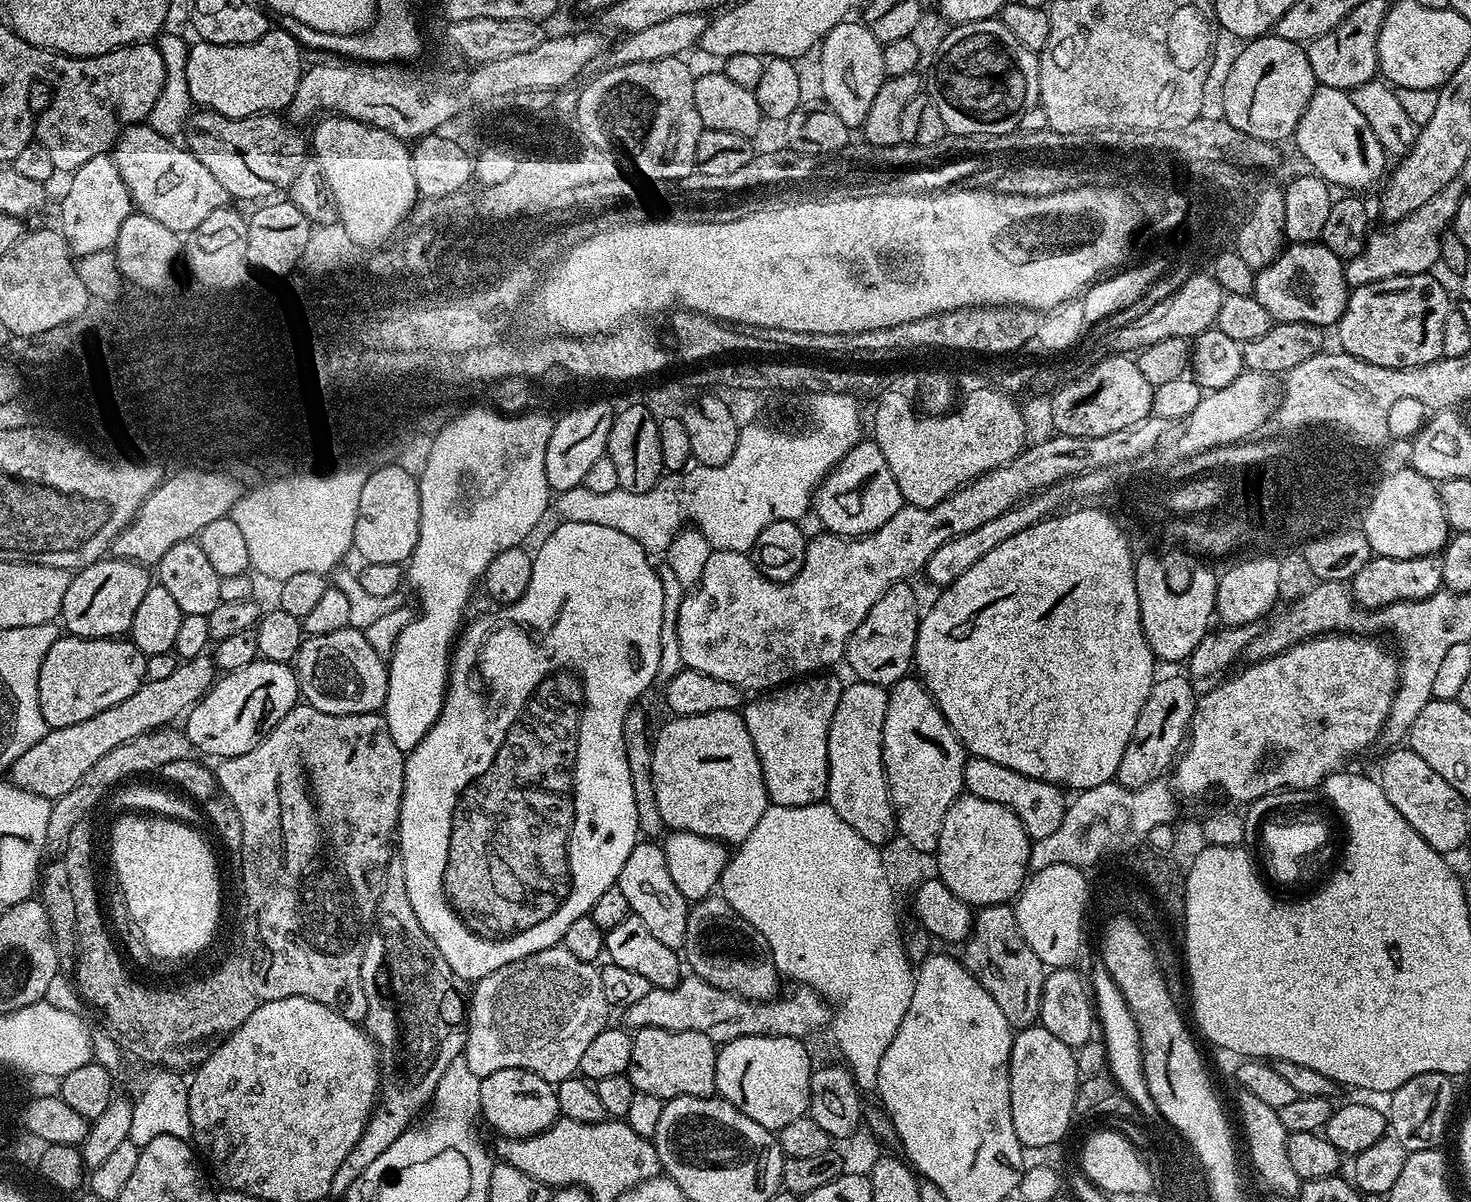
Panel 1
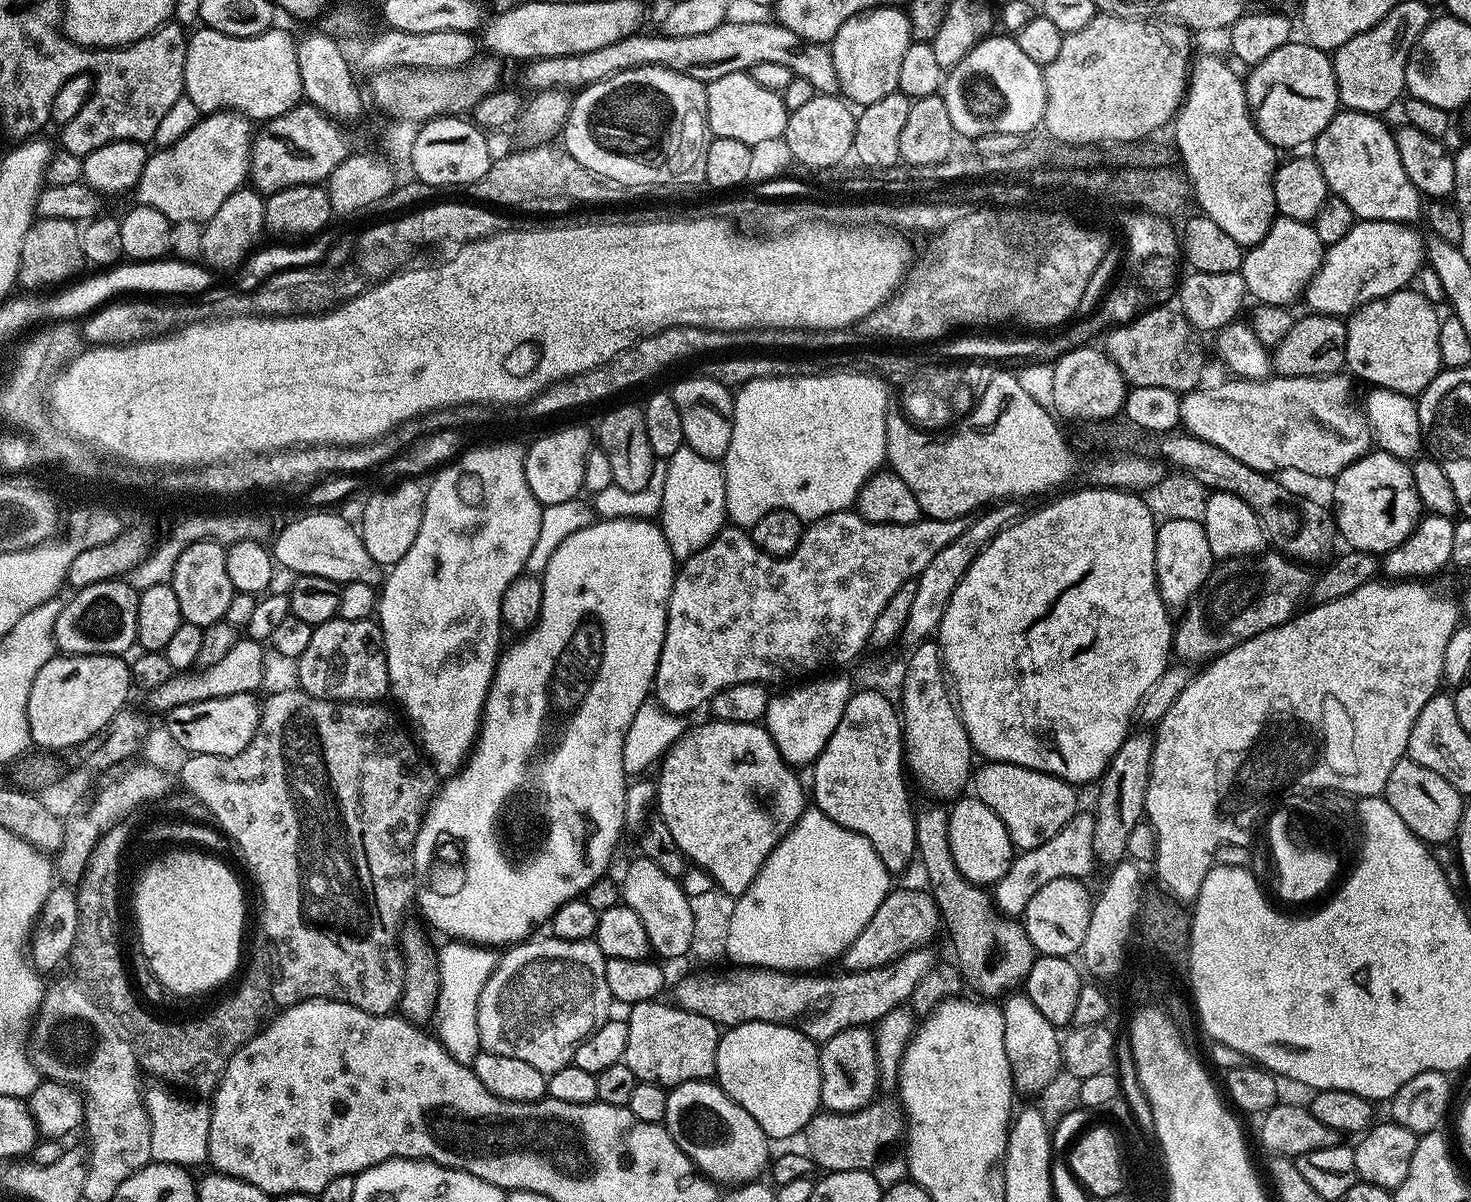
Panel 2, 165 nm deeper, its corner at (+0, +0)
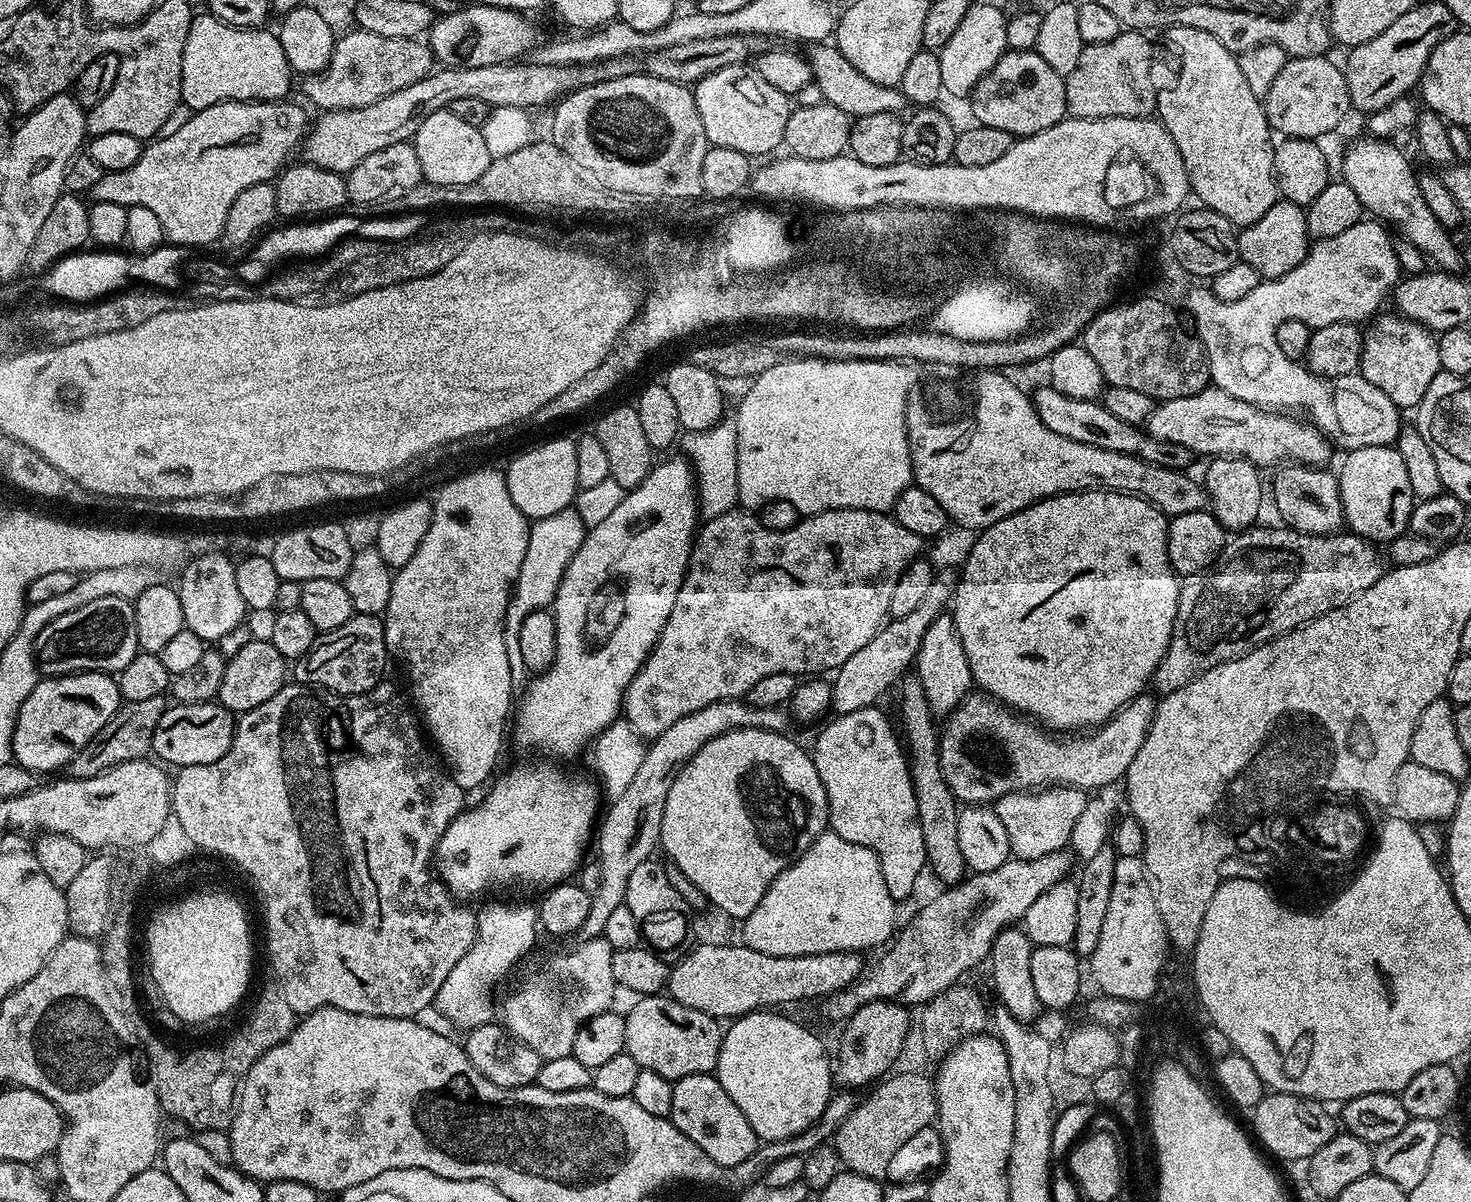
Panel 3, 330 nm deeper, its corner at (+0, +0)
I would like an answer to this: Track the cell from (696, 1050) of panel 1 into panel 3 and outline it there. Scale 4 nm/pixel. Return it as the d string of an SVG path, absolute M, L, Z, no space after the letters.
M667 994L641 996L635 1002L624 1016L624 1046L640 1069L654 1070L654 1074L662 1074L662 1078L673 1082L694 1074L715 1073L724 1041L722 1024L717 1017L702 1010L690 1010L690 1006L682 1006L682 1002Z

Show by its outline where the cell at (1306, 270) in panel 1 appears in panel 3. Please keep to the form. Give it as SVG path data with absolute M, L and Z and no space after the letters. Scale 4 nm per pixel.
M1283 198L1277 199L1276 204L1270 206L1262 218L1258 218L1258 222L1239 229L1238 250L1241 261L1254 266L1254 270L1264 280L1277 280L1282 274L1294 270L1294 266L1306 259L1310 247L1304 214L1305 209L1301 205Z

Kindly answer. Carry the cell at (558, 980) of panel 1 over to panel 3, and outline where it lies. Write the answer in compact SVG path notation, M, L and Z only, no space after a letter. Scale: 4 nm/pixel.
M601 938L580 940L577 945L565 956L546 961L533 976L525 978L521 988L514 989L504 1000L503 1028L531 1052L538 1053L541 1061L571 1056L578 1030L590 1018L609 1011L618 993L610 966L614 951L610 942Z

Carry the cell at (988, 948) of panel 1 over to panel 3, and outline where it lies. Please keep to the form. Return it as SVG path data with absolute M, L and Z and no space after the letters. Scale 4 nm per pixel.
M908 674L899 681L900 716L904 722L903 735L906 737L906 752L910 757L912 769L912 785L918 802L918 816L922 822L922 838L926 842L927 865L940 879L941 885L955 886L965 879L966 865L962 858L962 850L958 850L958 818L960 808L955 794L950 790L940 765L940 738L938 728L932 725L934 713L930 710L930 702L926 702L926 694L922 690L922 682L914 674Z

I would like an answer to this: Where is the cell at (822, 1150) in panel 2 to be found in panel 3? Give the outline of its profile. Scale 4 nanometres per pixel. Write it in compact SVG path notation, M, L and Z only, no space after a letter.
M898 1072L881 1079L867 1093L869 1096L865 1100L864 1098L861 1099L849 1116L837 1126L834 1135L834 1147L841 1165L849 1172L856 1172L860 1176L865 1176L877 1182L885 1179L890 1158L898 1151L898 1148L914 1137L918 1130L931 1128L938 1120L936 1085L933 1077L931 1075L923 1076L920 1072Z

